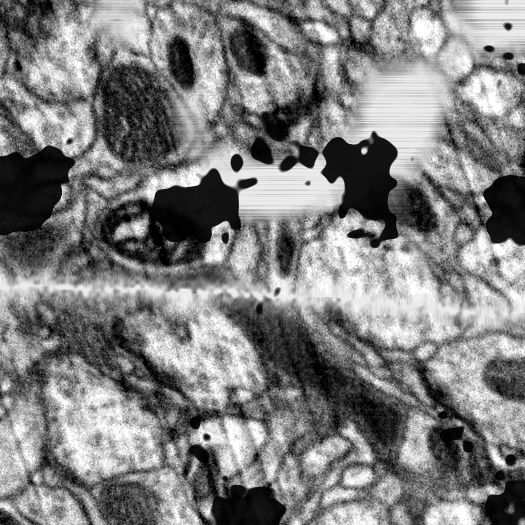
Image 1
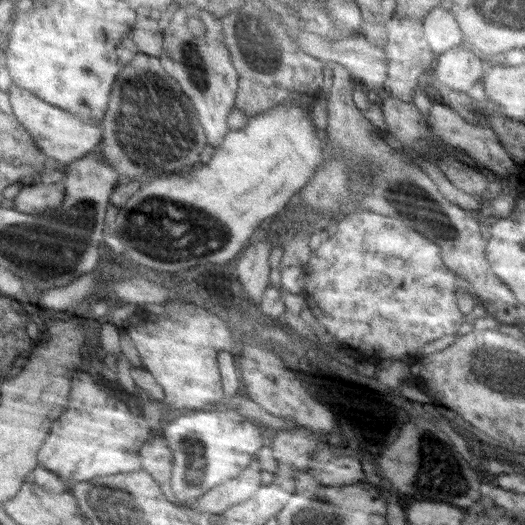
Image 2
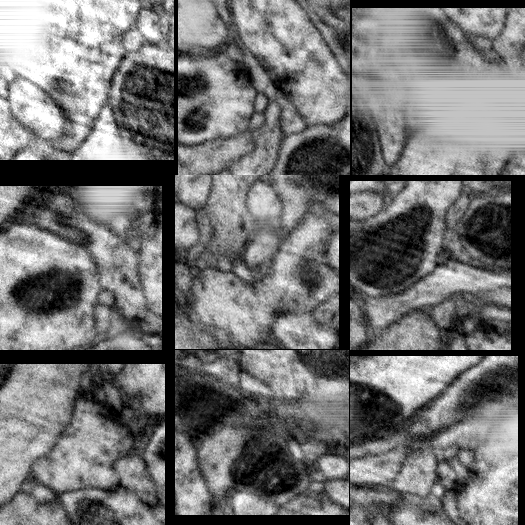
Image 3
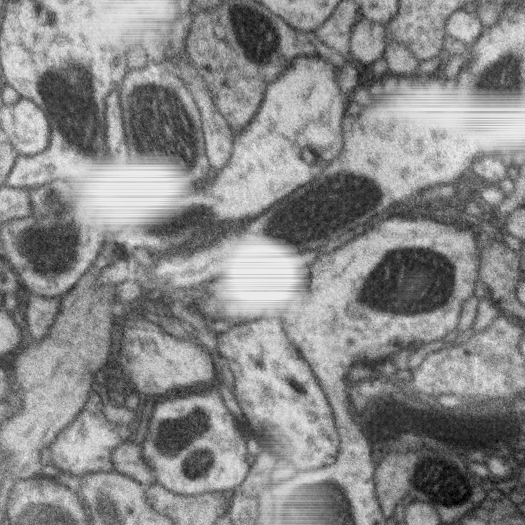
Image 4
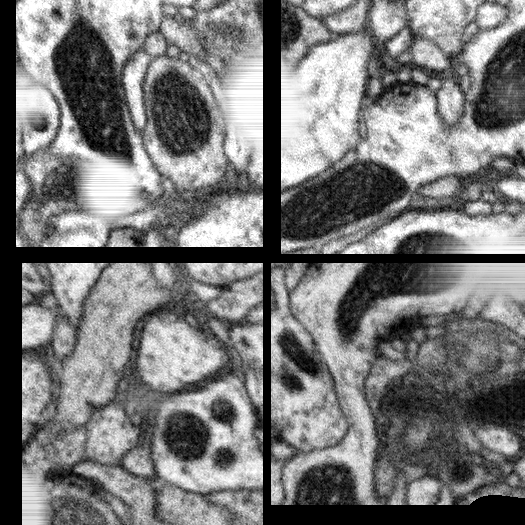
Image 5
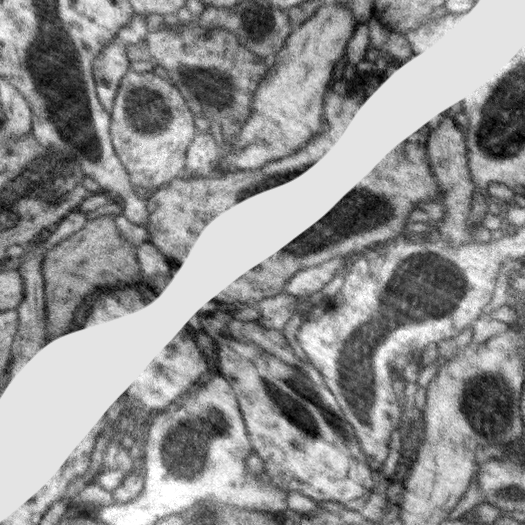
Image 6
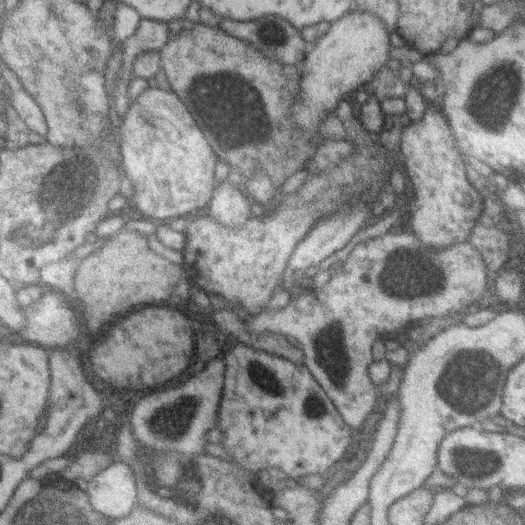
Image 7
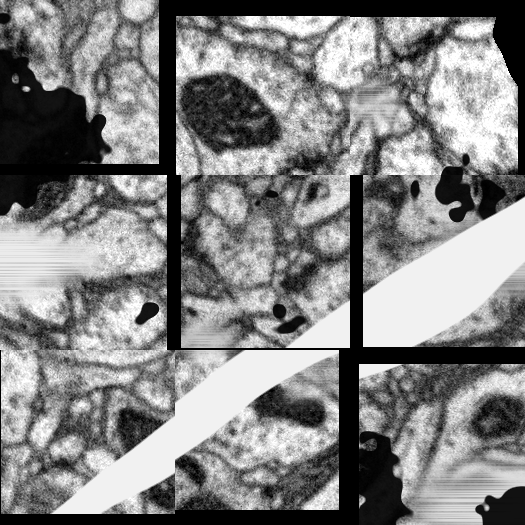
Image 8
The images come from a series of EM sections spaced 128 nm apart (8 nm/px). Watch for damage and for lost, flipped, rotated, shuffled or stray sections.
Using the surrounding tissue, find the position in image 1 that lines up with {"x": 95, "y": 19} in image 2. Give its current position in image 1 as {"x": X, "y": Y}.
{"x": 85, "y": 19}

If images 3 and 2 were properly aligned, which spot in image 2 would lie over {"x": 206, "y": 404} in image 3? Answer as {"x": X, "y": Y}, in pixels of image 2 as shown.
{"x": 382, "y": 414}

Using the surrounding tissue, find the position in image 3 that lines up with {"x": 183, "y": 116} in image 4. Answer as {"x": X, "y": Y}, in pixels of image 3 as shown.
{"x": 360, "y": 123}

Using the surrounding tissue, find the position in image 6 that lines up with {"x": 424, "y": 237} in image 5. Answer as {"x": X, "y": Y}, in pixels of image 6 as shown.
{"x": 418, "y": 260}

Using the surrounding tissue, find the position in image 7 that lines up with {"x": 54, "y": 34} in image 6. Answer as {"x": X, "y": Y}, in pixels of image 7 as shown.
{"x": 70, "y": 51}

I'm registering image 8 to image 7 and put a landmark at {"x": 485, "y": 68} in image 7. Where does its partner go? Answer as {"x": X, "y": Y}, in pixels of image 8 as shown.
{"x": 462, "y": 64}

